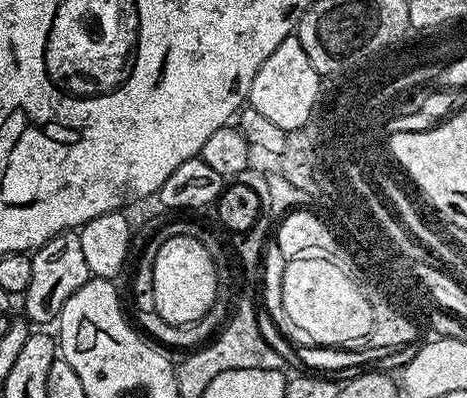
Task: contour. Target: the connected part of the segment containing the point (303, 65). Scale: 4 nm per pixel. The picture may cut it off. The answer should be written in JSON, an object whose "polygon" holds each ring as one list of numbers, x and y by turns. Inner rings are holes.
{"polygon":[[296,34,283,38,279,46,271,53,271,58,259,66,259,74,255,74,255,82,251,82,248,107,259,110,267,122,275,122,284,132,295,131,304,126,307,114,311,114,314,95,323,87,323,76,311,66,311,58,307,58,307,50,299,42]]}

